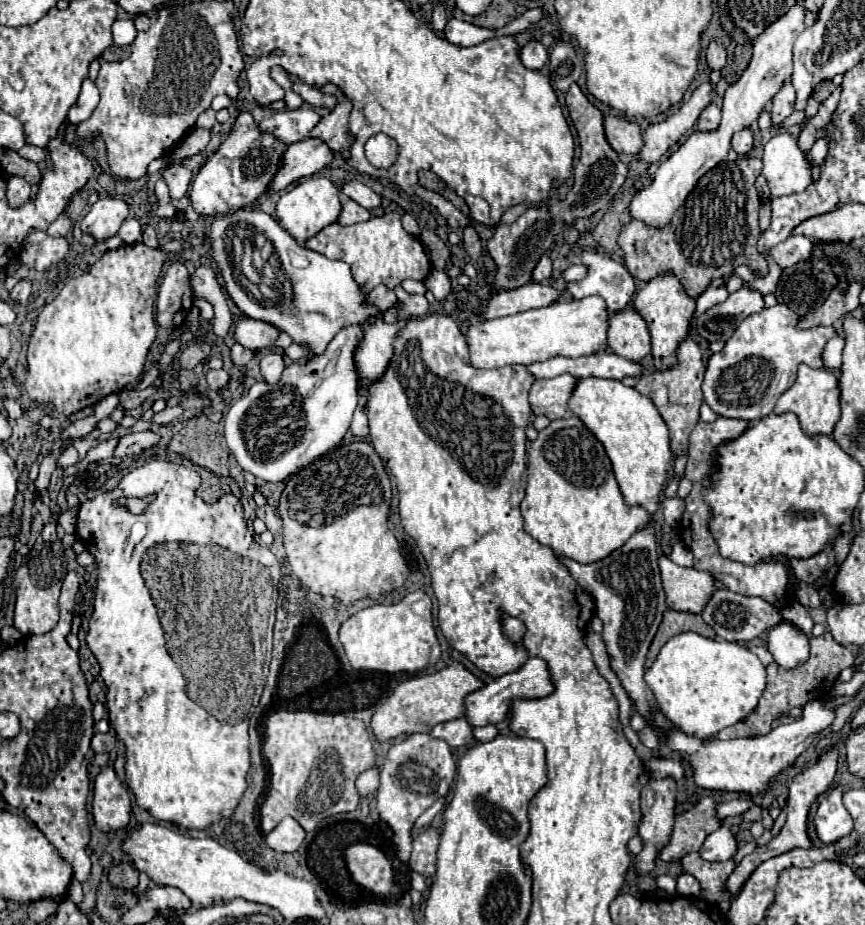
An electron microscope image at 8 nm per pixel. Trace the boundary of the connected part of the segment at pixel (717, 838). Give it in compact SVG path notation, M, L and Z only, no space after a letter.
M754 805L748 812L736 817L728 817L722 821L722 827L718 831L714 831L712 835L706 837L700 855L706 861L728 861L736 855L738 851L738 843L736 843L736 835L730 831L730 827L734 824L742 822L754 822L762 819L762 809L759 805Z

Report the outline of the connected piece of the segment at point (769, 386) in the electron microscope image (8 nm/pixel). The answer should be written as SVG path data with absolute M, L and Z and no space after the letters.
M776 305L762 309L746 317L734 335L726 341L722 353L710 357L704 377L704 401L722 417L760 421L768 417L782 393L796 381L796 369L800 363L810 367L824 367L820 353L828 339L836 335L832 327L816 327L800 331L796 329L798 315L786 307Z

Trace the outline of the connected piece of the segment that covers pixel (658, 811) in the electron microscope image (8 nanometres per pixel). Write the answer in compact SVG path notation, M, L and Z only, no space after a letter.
M672 777L650 779L642 789L642 821L640 837L644 841L642 853L636 857L636 869L650 873L660 849L668 843L674 825L676 807L676 781Z

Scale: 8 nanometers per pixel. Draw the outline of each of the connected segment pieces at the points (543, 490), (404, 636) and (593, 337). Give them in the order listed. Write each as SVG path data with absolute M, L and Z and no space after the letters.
M576 417L556 419L546 429L538 431L538 439L532 441L528 449L528 487L522 501L524 531L538 543L554 549L556 555L570 557L578 563L594 563L608 557L612 551L620 549L636 531L640 531L648 521L650 513L642 507L628 507L618 489L616 477L612 473L610 459L602 443L588 431L588 427Z
M414 591L394 605L372 605L354 613L340 627L340 643L352 669L358 671L418 673L440 659L440 643L432 625L432 603L422 591Z
M586 297L582 301L556 301L542 309L522 311L510 317L480 321L466 327L468 363L480 369L494 369L504 365L530 365L550 357L580 357L606 349L608 313L600 297Z

